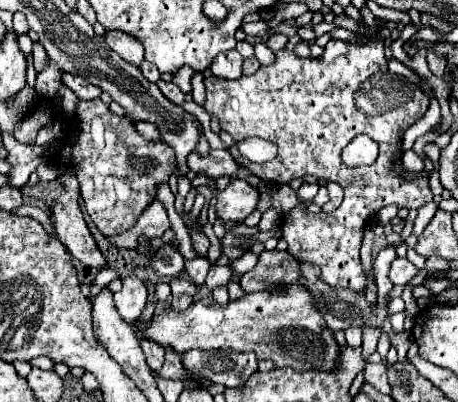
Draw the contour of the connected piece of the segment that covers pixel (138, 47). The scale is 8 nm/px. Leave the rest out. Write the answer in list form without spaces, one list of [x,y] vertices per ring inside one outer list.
[[[108,30],[104,34],[104,42],[110,46],[110,50],[114,50],[126,62],[130,62],[134,66],[142,64],[142,60],[144,60],[144,44],[138,38],[130,36],[130,34],[122,32],[122,30]]]

